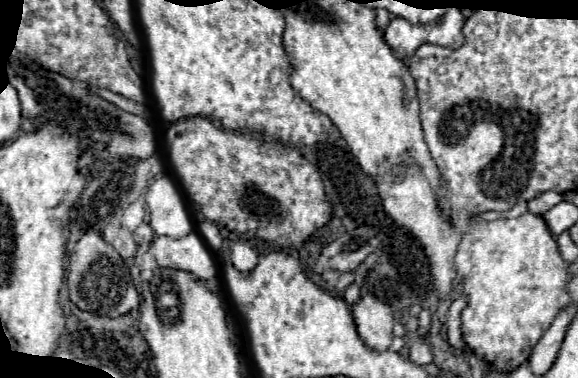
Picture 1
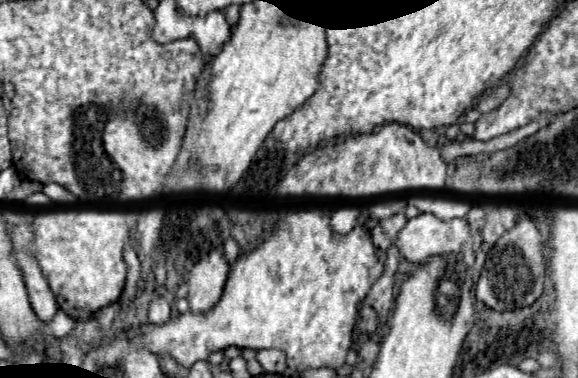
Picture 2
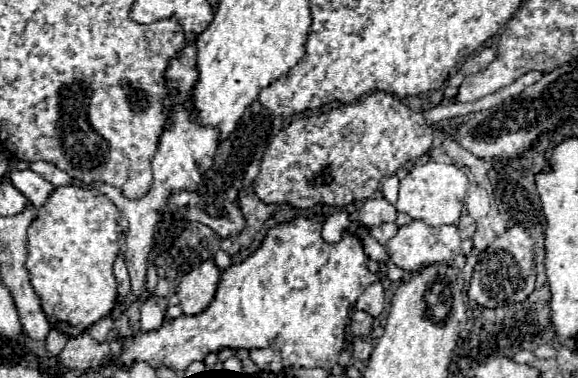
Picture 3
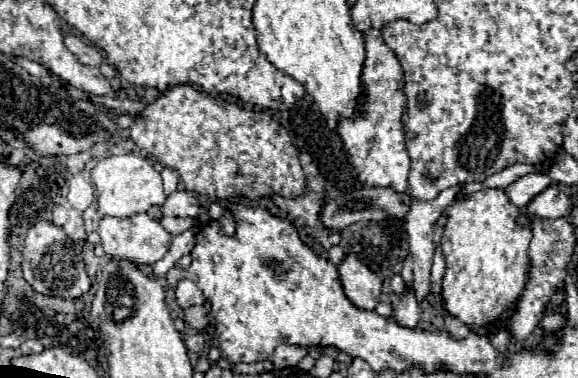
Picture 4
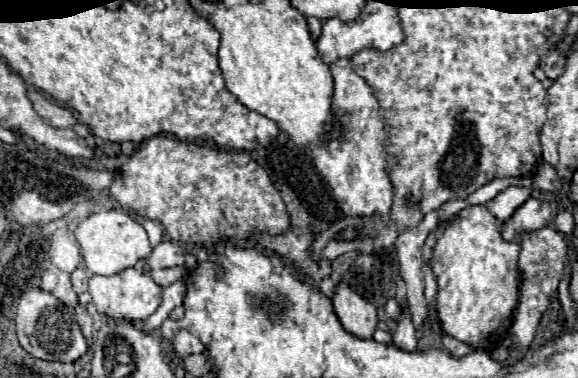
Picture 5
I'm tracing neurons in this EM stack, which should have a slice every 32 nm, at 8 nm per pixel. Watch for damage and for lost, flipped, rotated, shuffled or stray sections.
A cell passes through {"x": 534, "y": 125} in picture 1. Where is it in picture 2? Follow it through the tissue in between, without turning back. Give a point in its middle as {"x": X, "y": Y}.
{"x": 95, "y": 108}

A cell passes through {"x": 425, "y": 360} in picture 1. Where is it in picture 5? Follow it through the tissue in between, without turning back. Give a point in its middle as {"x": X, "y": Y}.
{"x": 406, "y": 336}

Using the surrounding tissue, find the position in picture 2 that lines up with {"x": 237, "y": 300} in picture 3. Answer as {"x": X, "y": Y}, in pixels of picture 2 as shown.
{"x": 244, "y": 294}

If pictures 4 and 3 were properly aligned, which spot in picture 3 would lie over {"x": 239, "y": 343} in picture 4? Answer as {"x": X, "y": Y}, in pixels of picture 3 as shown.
{"x": 317, "y": 348}

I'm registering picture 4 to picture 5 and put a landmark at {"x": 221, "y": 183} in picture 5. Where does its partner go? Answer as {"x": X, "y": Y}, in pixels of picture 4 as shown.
{"x": 241, "y": 138}

